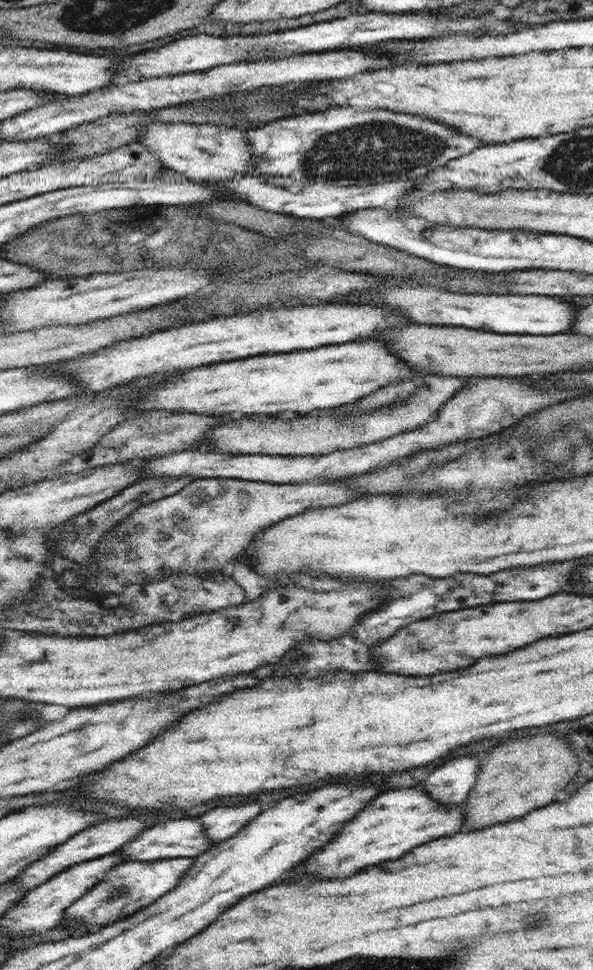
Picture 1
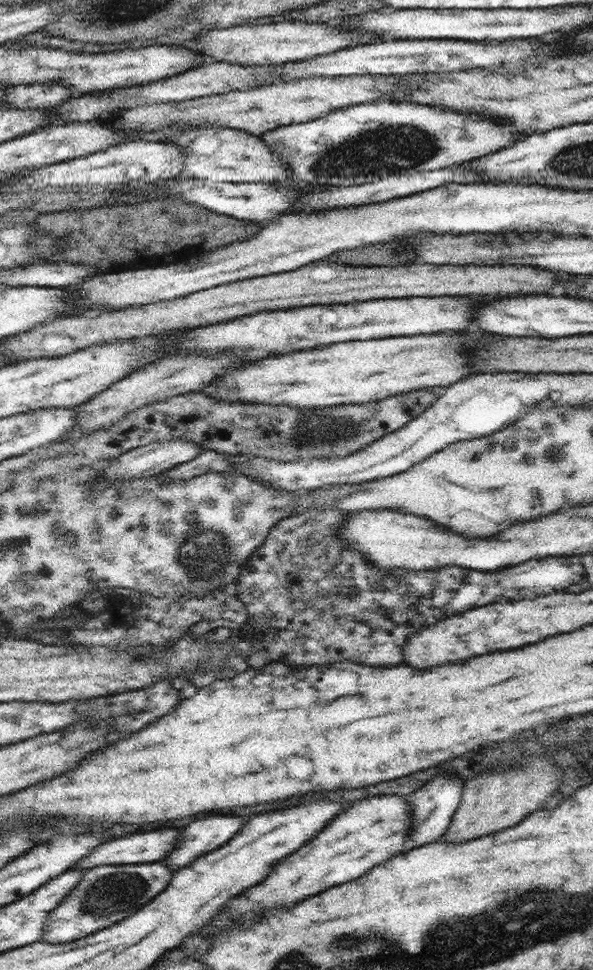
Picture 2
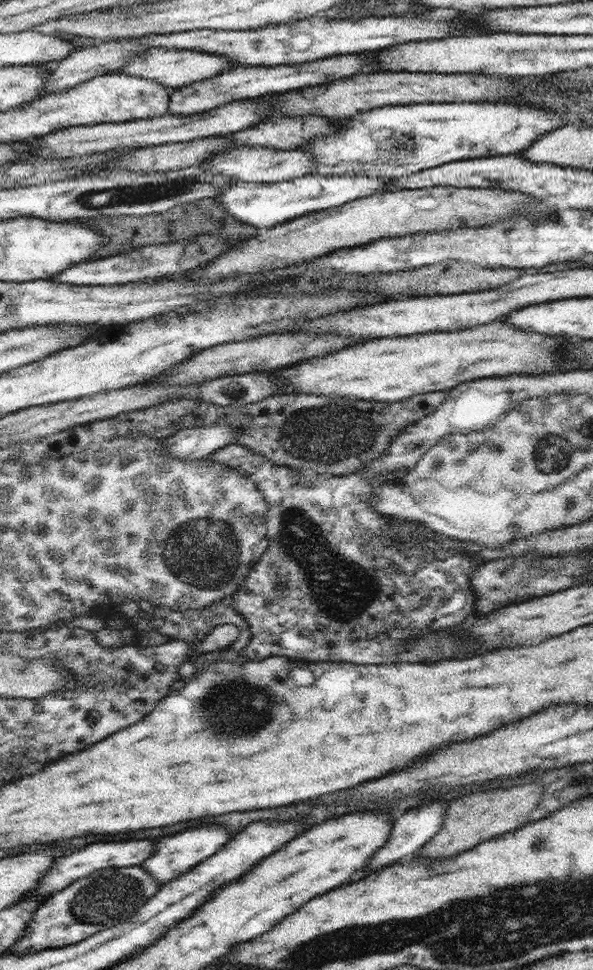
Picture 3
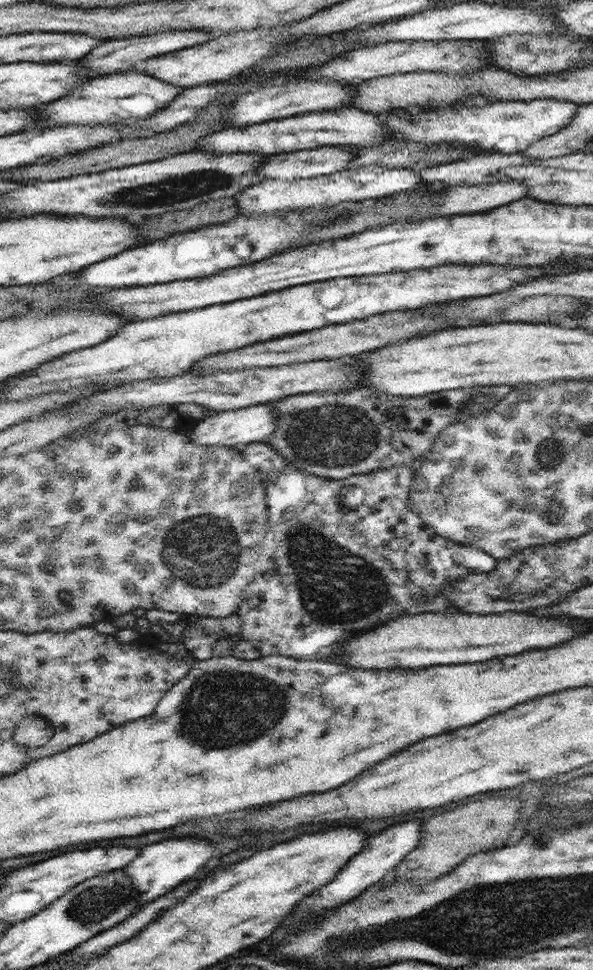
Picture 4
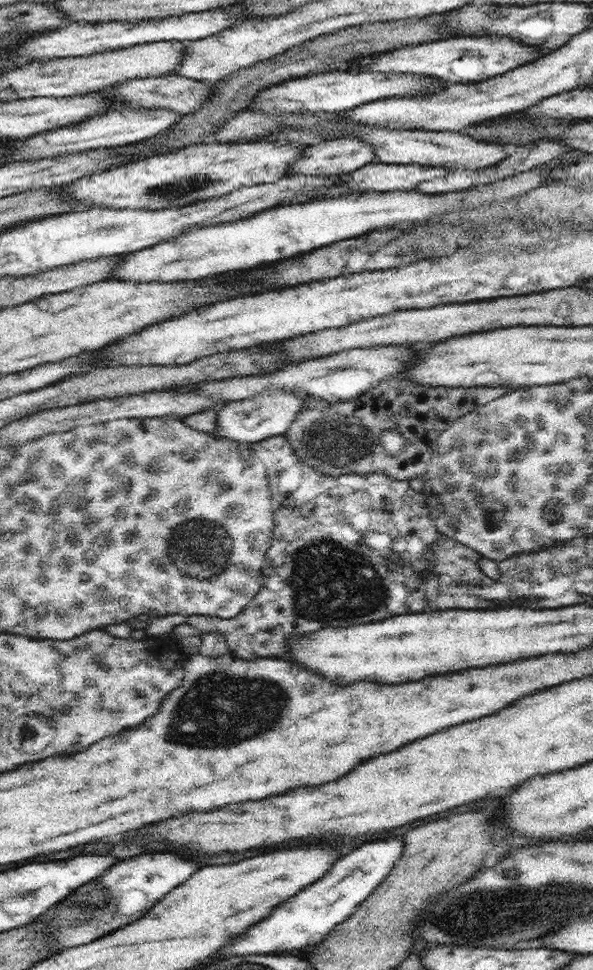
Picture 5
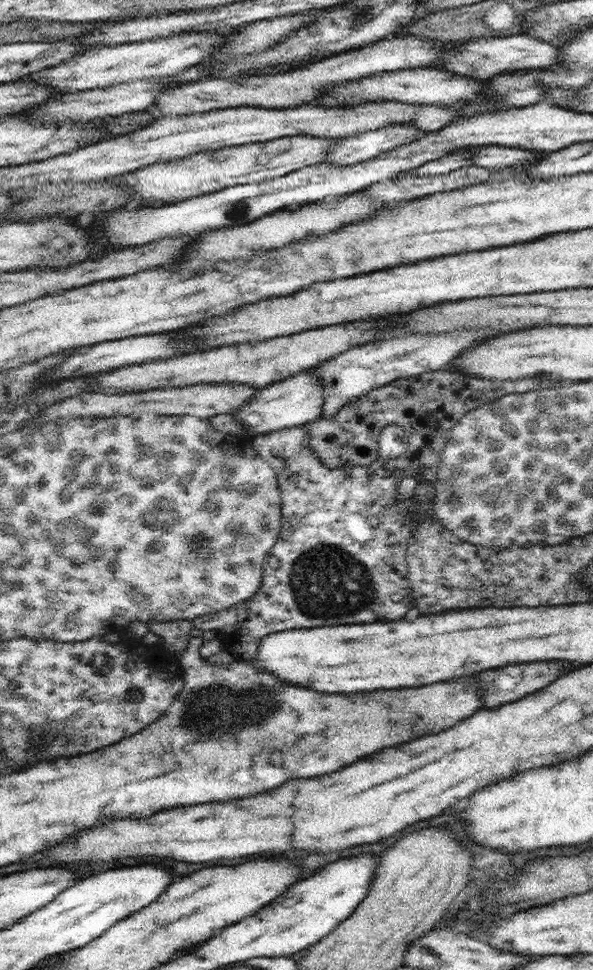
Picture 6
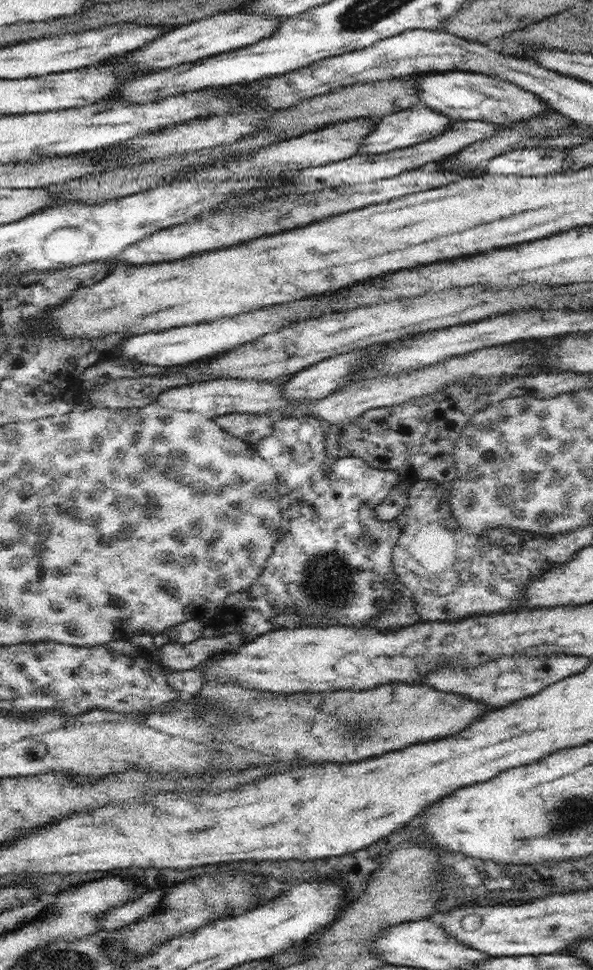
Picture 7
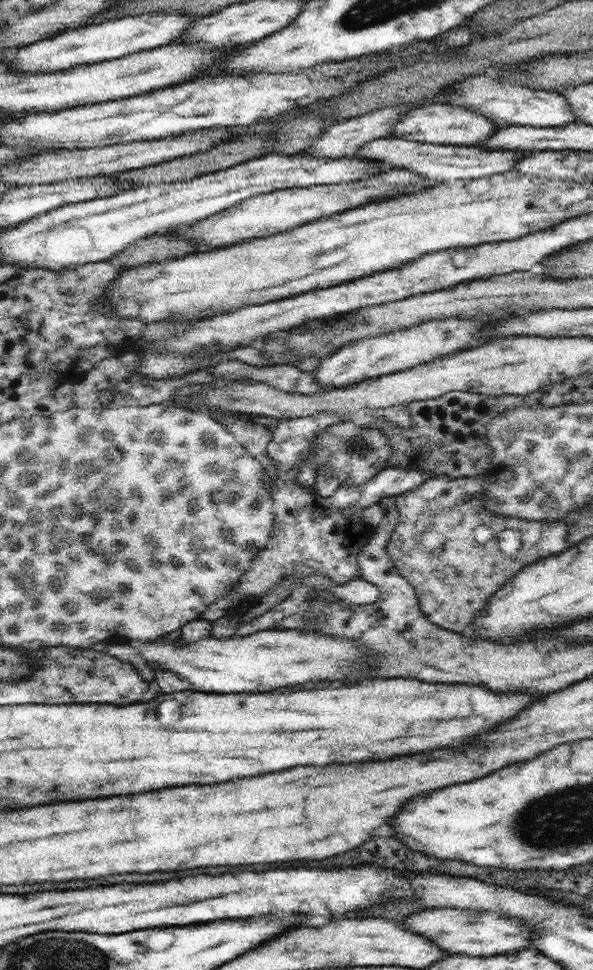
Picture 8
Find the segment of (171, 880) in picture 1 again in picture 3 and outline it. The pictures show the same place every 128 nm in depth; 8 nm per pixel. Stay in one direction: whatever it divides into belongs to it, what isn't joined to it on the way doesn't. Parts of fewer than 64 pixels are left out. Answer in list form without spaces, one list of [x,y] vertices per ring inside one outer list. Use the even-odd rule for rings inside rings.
[[[142,865],[129,867],[109,866],[75,880],[61,891],[52,894],[30,920],[26,934],[4,953],[34,953],[44,949],[62,948],[128,920],[152,898],[160,883]]]

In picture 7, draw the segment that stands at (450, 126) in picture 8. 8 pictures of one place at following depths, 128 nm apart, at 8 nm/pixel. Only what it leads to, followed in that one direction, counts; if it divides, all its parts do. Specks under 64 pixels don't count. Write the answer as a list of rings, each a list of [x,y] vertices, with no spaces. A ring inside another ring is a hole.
[[[417,103],[415,106],[406,110],[400,110],[397,113],[392,113],[383,116],[376,124],[376,128],[373,132],[361,141],[358,146],[358,154],[384,154],[386,152],[393,151],[394,149],[406,148],[414,144],[419,144],[426,140],[430,140],[434,136],[442,135],[442,132],[450,127],[450,123],[454,120],[450,120],[448,116],[427,108],[423,103]]]

